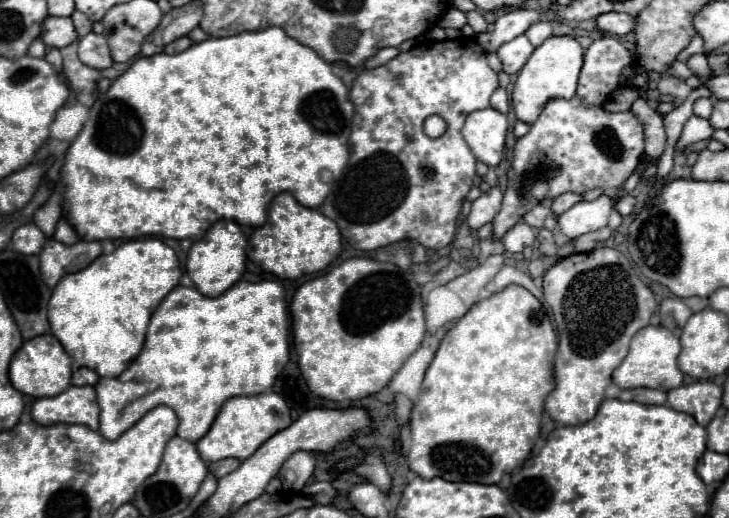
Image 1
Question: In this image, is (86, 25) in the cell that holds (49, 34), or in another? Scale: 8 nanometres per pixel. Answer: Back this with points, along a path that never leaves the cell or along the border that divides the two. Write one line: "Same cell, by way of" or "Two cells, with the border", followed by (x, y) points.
Two cells, with the border (71, 17), (73, 19), (73, 24), (75, 25), (75, 30), (77, 31), (78, 38)

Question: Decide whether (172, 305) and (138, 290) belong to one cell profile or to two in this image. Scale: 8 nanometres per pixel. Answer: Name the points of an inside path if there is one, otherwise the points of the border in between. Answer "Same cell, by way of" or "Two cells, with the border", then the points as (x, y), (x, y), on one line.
Two cells, with the border (124, 371), (130, 367), (143, 349), (151, 316), (161, 305), (161, 302), (182, 283)

